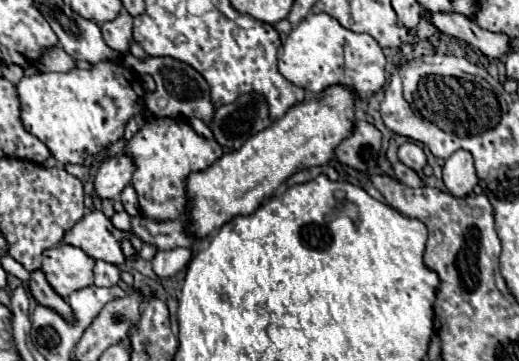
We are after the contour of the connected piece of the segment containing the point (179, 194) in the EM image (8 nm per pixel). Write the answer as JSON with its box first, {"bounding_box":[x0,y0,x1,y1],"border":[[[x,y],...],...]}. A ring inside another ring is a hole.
{"bounding_box":[124,117,222,221],"border":[[[182,117],[150,119],[126,145],[124,155],[134,163],[132,187],[136,189],[140,211],[156,221],[178,219],[184,209],[186,179],[192,171],[204,171],[222,157],[222,147],[214,139],[198,135]]]}

